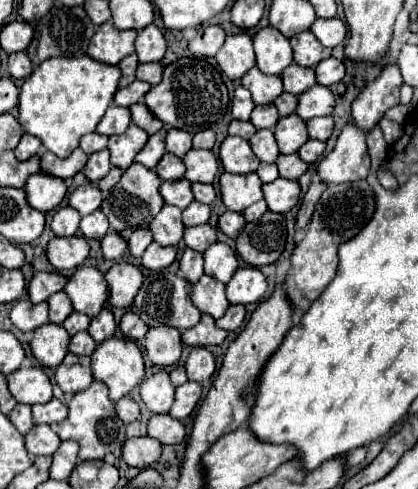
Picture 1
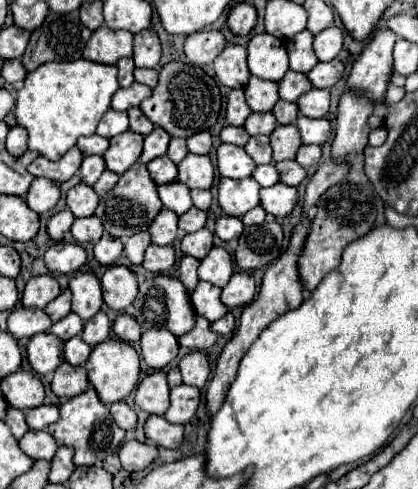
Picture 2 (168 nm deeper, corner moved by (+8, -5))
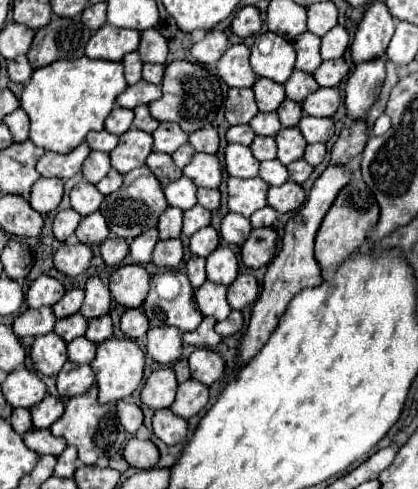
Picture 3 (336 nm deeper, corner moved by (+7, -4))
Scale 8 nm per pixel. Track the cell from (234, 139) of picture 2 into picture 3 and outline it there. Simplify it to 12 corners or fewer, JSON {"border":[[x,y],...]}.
{"border":[[247,124],[231,126],[227,142],[249,146],[255,132]]}

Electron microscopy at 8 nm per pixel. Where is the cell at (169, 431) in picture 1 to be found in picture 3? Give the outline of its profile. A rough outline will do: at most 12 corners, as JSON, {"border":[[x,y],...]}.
{"border":[[157,410],[153,434],[167,446],[181,444],[187,422]]}

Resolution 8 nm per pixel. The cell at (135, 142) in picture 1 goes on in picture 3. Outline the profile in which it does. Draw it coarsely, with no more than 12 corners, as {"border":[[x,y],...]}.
{"border":[[137,128],[119,136],[111,166],[127,174],[145,164],[151,134]]}

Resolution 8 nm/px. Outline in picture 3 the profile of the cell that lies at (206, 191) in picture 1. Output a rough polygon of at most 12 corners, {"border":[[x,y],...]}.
{"border":[[197,190],[197,200],[211,212],[219,208],[219,190]]}

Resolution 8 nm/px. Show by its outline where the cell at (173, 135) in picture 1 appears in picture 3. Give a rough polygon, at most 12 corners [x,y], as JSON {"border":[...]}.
{"border":[[189,144],[171,154],[179,168],[191,162],[195,150]]}

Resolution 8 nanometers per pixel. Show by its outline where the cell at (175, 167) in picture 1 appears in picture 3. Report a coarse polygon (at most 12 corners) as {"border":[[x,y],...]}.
{"border":[[149,154],[147,166],[161,186],[181,178],[169,154]]}

